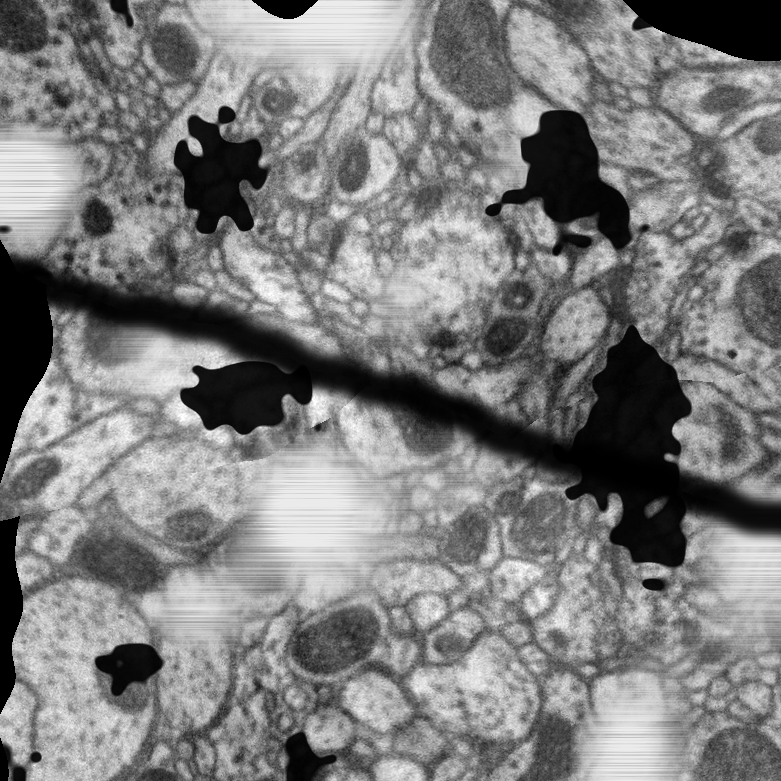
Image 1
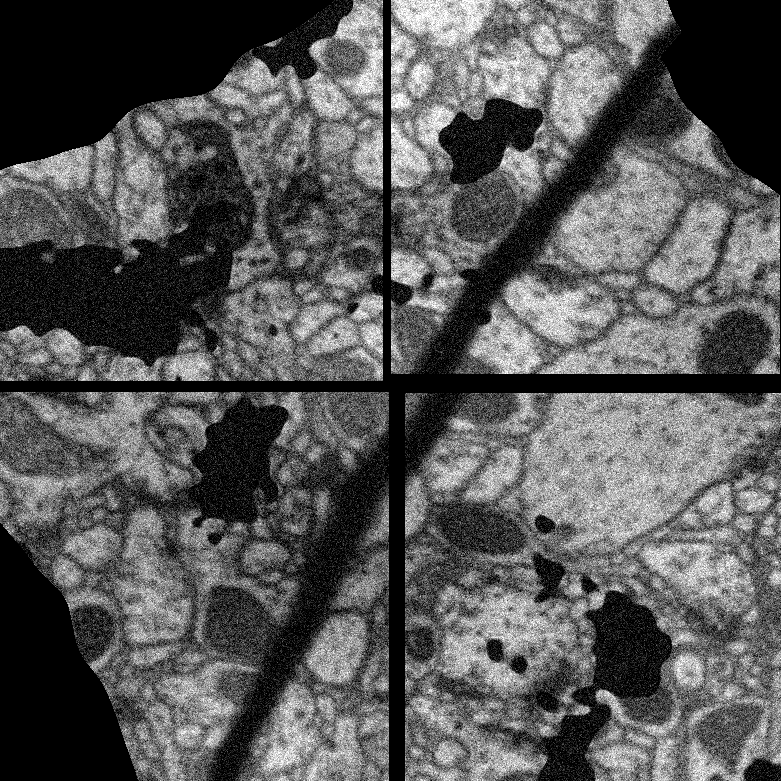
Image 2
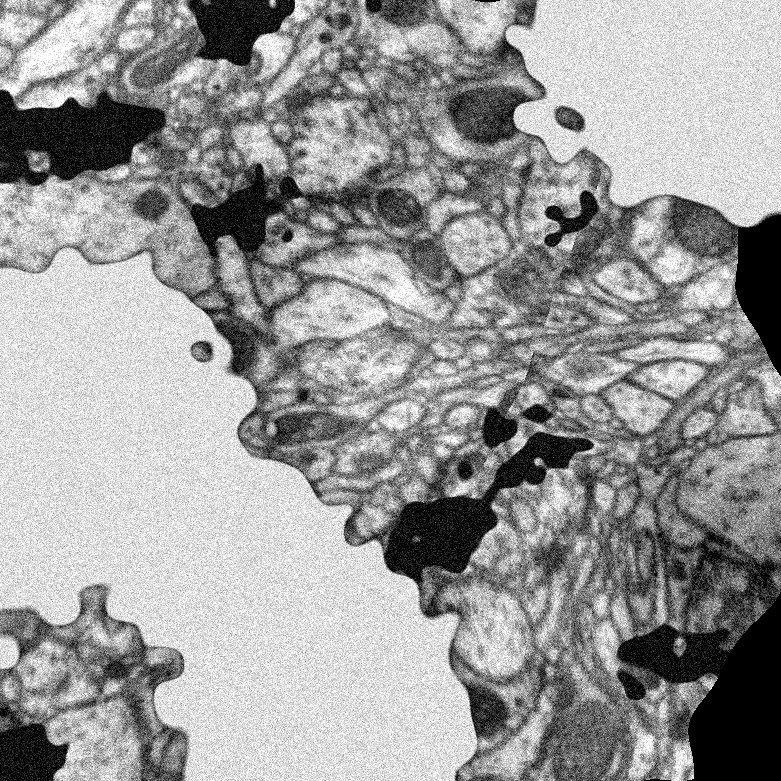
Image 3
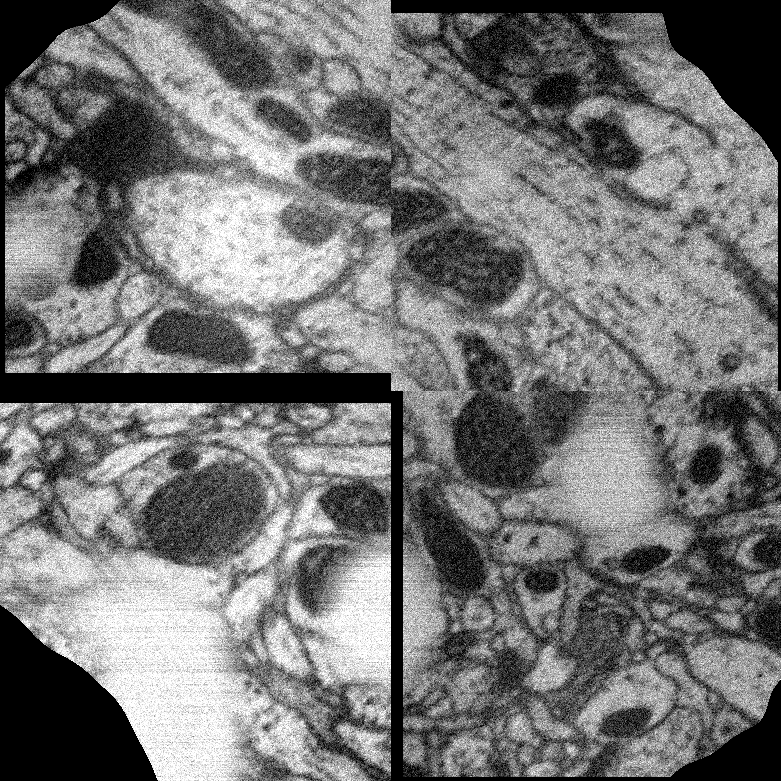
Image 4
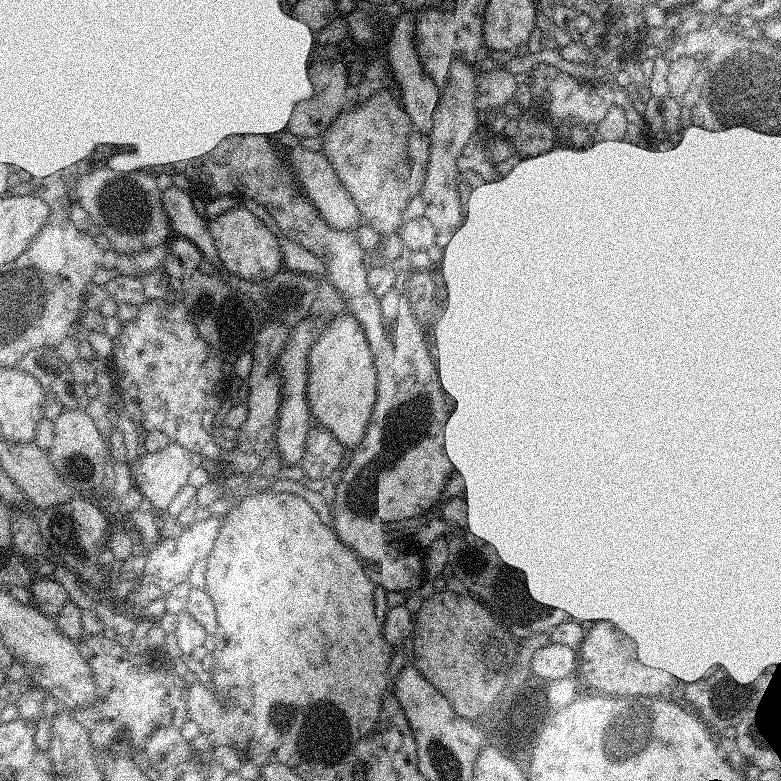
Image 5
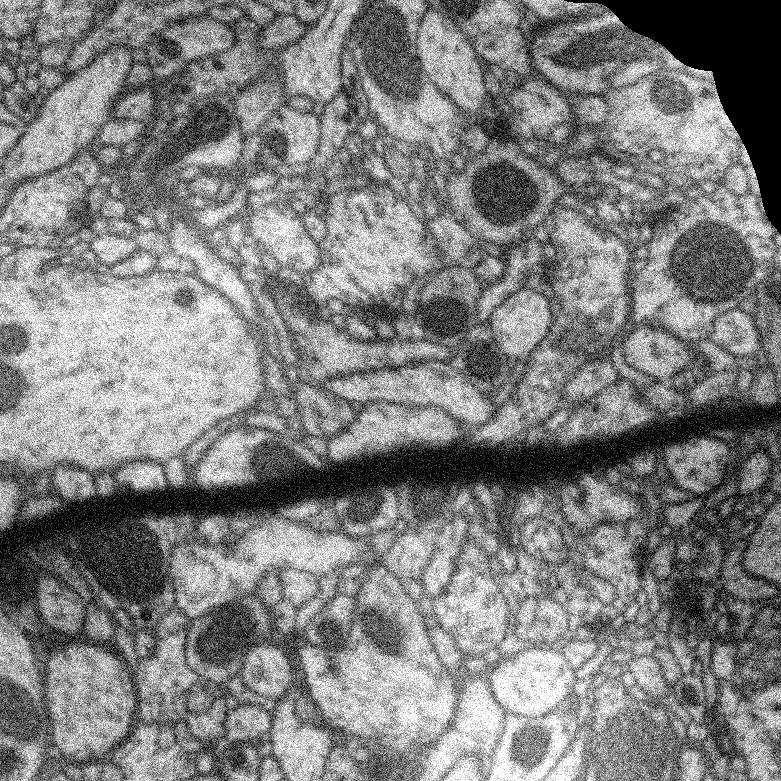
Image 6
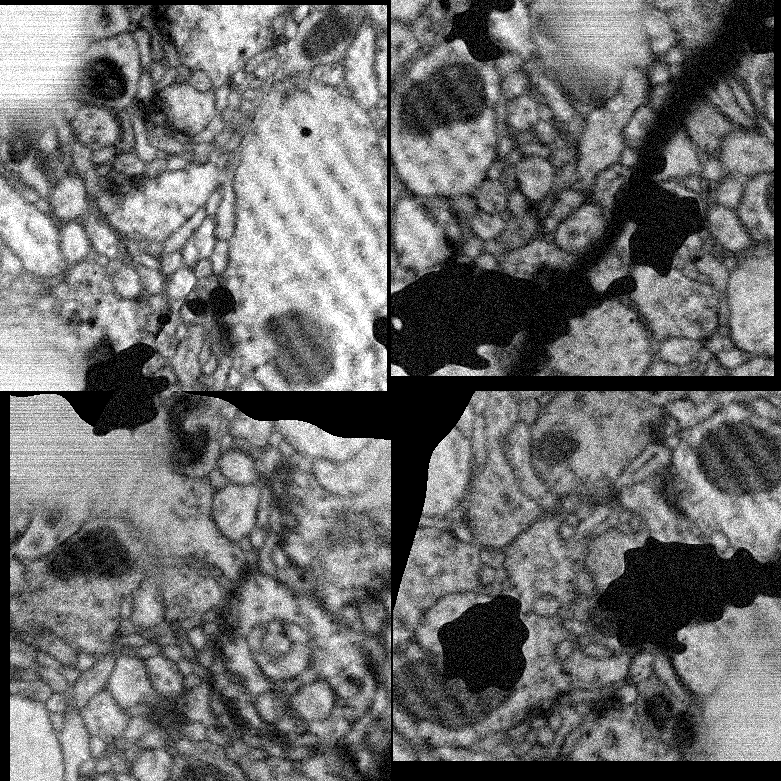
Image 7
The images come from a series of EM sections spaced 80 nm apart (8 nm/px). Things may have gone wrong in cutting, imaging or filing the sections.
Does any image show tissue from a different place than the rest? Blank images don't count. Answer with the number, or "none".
4

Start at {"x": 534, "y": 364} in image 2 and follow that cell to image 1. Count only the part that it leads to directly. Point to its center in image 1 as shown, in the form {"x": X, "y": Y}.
{"x": 393, "y": 414}

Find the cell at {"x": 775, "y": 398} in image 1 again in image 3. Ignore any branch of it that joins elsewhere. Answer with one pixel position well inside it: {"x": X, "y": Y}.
{"x": 625, "y": 280}

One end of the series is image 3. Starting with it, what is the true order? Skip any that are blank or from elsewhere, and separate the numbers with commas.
3, 6, 5, 1, 7, 2

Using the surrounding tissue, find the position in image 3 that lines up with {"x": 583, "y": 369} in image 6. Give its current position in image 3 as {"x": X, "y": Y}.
{"x": 533, "y": 308}

